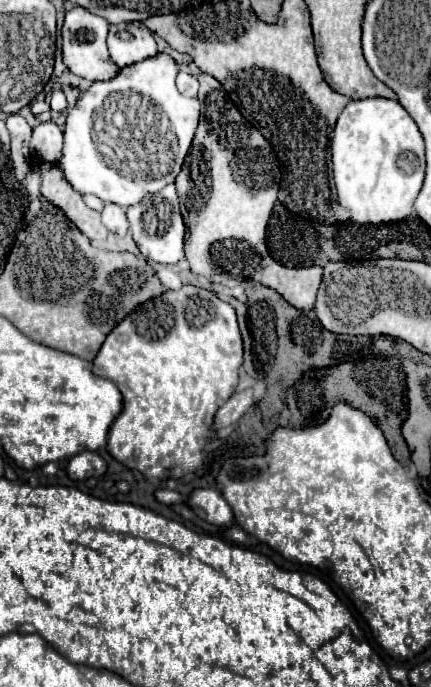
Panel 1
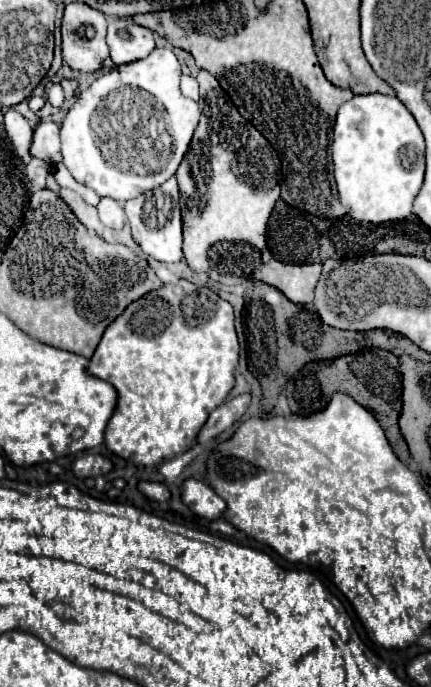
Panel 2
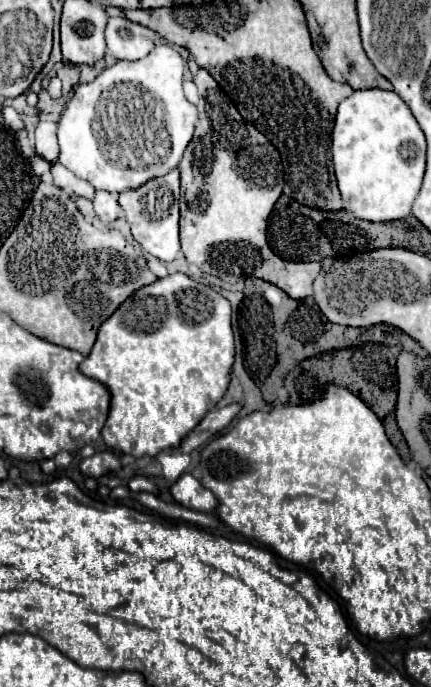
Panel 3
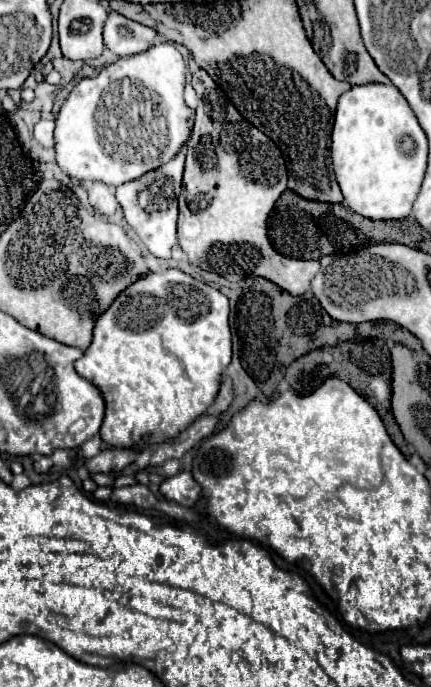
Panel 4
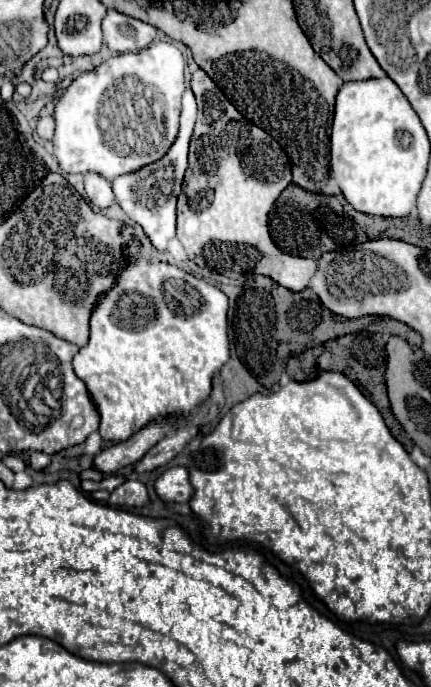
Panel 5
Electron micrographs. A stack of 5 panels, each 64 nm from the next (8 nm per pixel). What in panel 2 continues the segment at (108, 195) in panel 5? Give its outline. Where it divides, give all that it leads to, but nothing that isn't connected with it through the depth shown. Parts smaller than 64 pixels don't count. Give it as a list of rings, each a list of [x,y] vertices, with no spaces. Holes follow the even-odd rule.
[[[100,198],[98,202],[98,214],[100,214],[100,220],[102,224],[110,226],[110,228],[122,228],[124,222],[126,222],[126,214],[122,210],[122,206],[114,200],[114,198]]]

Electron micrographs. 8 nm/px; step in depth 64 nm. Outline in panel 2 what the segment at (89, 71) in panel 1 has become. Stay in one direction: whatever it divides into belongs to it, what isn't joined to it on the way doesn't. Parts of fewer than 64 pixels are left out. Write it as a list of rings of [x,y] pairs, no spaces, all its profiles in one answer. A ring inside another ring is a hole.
[[[84,2],[66,4],[62,18],[62,54],[64,54],[64,62],[68,62],[68,66],[74,70],[82,70],[82,72],[100,70],[104,60],[108,58],[106,14],[90,8]]]

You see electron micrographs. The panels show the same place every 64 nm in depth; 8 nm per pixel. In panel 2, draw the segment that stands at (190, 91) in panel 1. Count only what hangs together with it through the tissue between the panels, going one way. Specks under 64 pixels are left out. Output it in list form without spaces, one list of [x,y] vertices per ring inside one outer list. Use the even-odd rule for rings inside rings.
[[[182,75],[181,91],[186,97],[191,98],[194,101],[199,101],[200,99],[199,89],[196,84],[196,80],[192,76]]]

